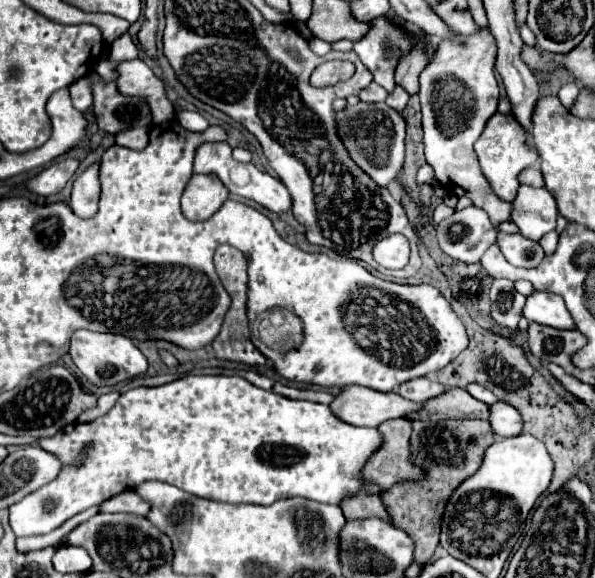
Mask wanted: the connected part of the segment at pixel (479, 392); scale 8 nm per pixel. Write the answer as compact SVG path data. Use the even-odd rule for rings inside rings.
M469 384L469 386L467 386L467 392L469 392L473 398L477 398L477 400L481 400L481 402L485 402L485 404L497 402L497 398L495 398L487 388L483 388L483 386L479 386L479 384Z

